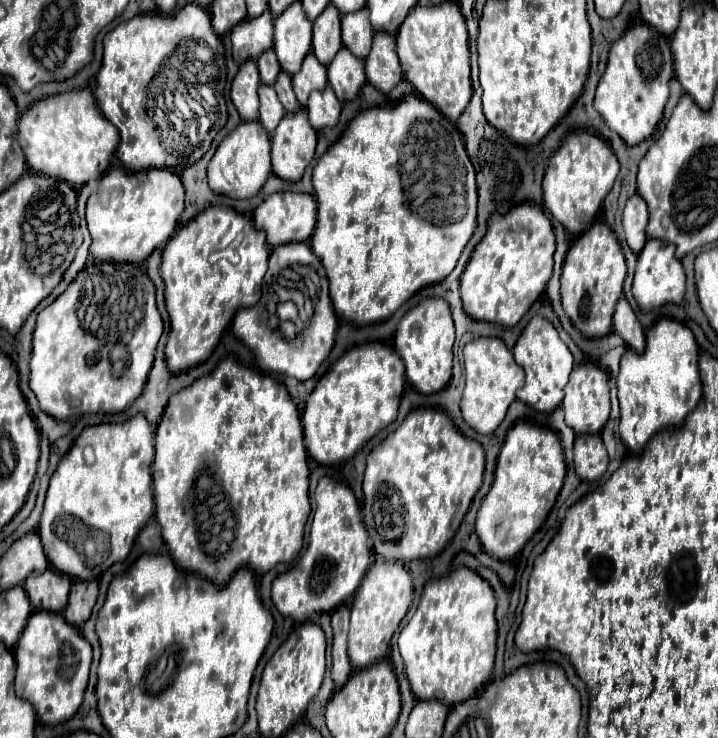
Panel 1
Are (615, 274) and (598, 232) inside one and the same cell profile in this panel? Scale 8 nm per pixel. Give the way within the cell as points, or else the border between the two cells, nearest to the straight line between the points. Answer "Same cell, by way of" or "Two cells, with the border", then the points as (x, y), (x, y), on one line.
Same cell, by way of (617, 267), (610, 259), (612, 246), (599, 239)

